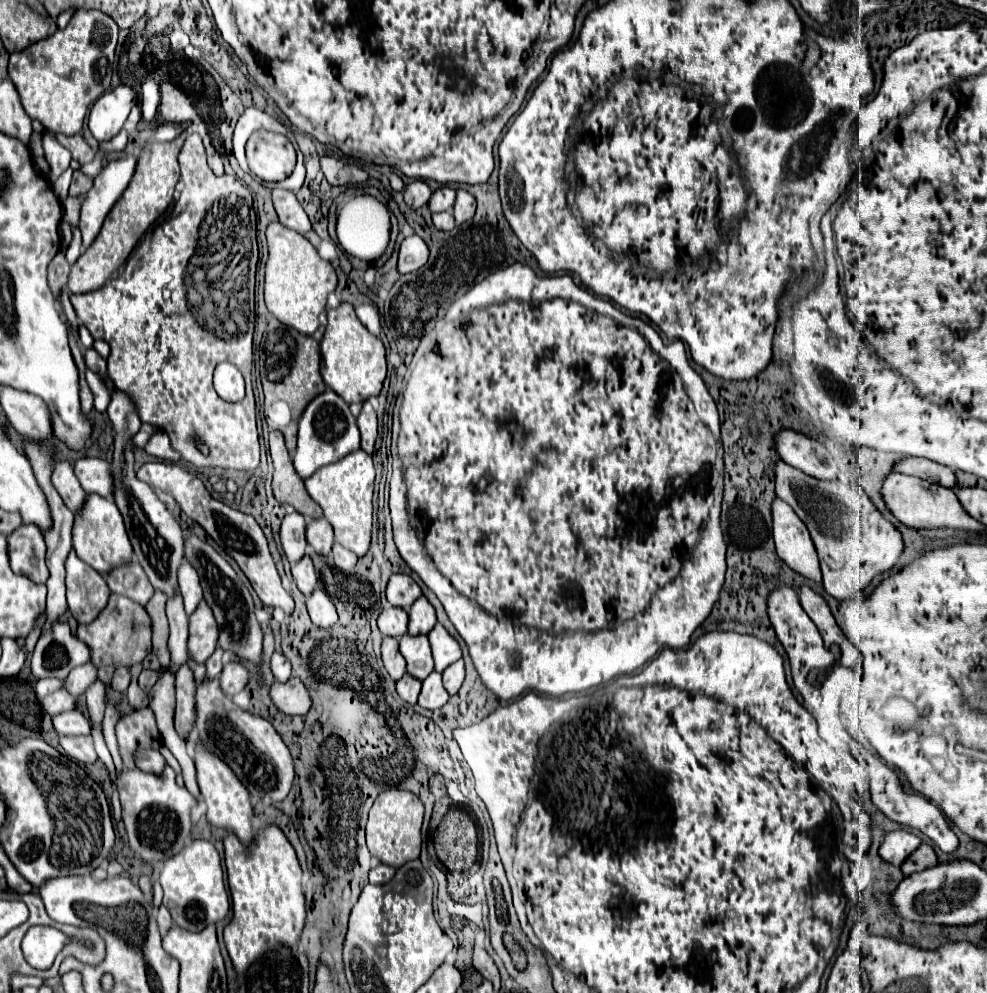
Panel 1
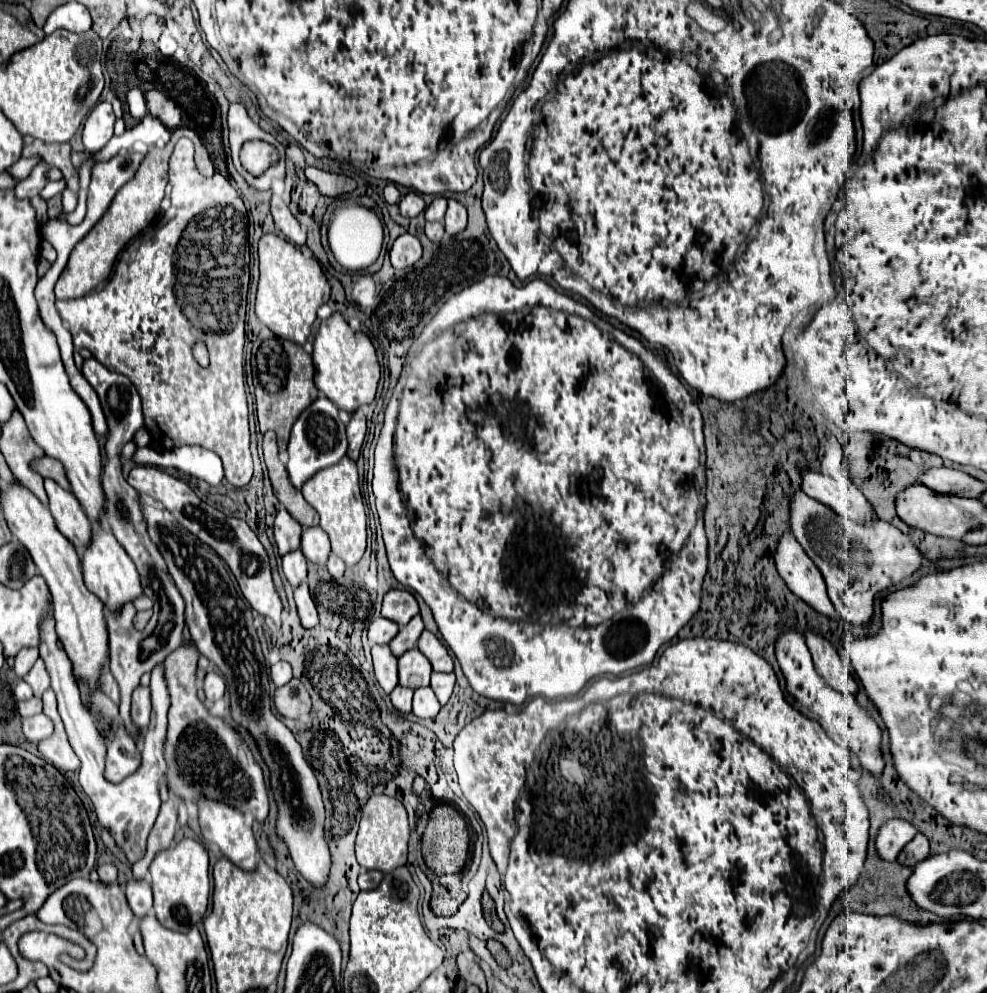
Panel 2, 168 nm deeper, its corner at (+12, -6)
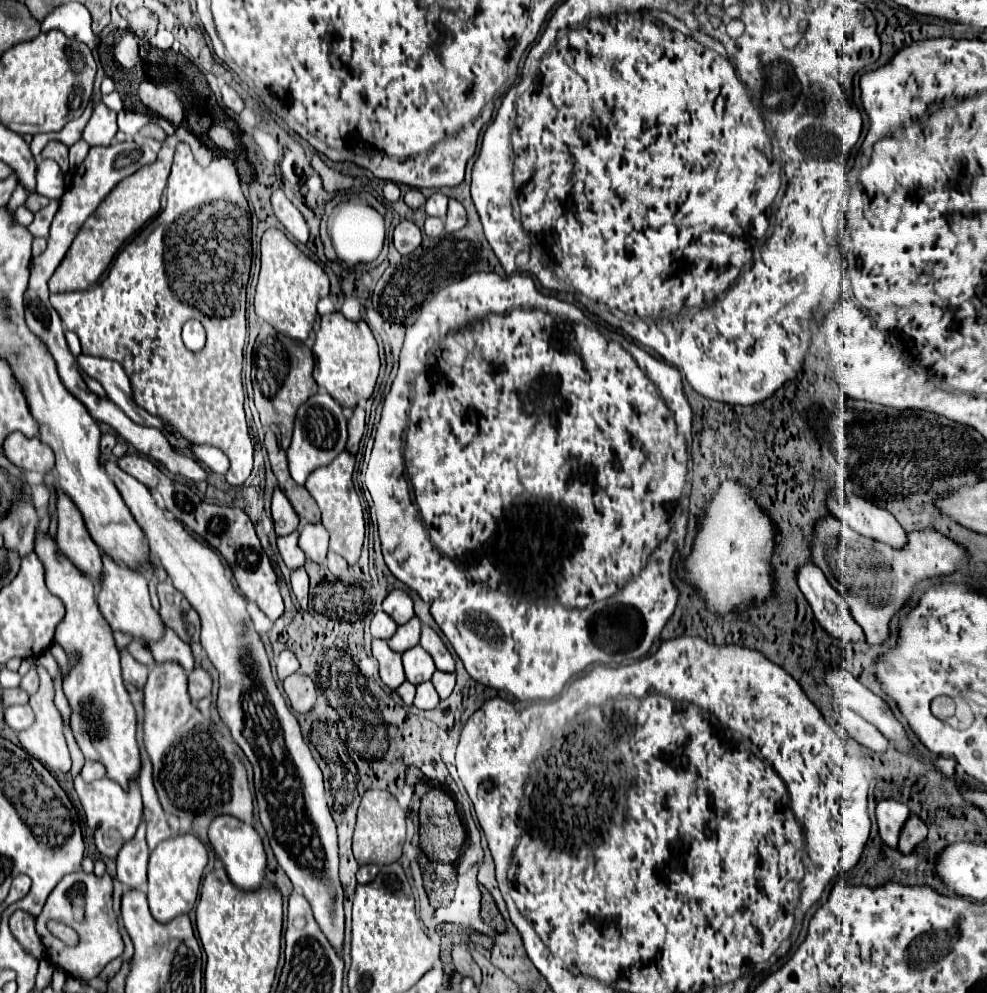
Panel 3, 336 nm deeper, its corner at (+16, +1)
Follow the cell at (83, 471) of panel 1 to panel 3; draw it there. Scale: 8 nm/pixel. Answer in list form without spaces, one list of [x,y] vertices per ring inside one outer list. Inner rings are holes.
[[[14,431],[4,439],[2,451],[10,463],[24,471],[38,471],[46,475],[54,467],[52,449],[38,437],[28,439],[20,431]]]

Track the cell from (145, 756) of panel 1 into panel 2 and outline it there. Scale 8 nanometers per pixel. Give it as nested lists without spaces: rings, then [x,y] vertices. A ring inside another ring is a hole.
[[[120,726],[112,742],[108,742],[106,778],[112,782],[120,782],[126,776],[134,774],[140,768],[140,764],[142,764],[142,756],[136,742],[128,736],[124,726]]]

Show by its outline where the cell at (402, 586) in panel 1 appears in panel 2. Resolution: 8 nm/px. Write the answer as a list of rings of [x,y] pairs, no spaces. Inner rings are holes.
[[[388,590],[382,600],[382,616],[404,626],[418,614],[418,602],[408,590]]]

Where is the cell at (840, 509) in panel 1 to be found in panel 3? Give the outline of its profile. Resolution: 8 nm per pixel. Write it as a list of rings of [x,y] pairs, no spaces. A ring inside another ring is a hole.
[[[824,517],[816,523],[812,555],[814,563],[824,571],[830,585],[838,589],[846,599],[856,623],[864,629],[870,645],[886,643],[890,635],[892,615],[896,615],[900,607],[908,603],[918,581],[934,575],[952,575],[954,571],[958,571],[962,561],[968,559],[968,551],[960,543],[948,539],[936,529],[912,531],[908,533],[906,547],[894,549],[858,535],[836,517]]]

